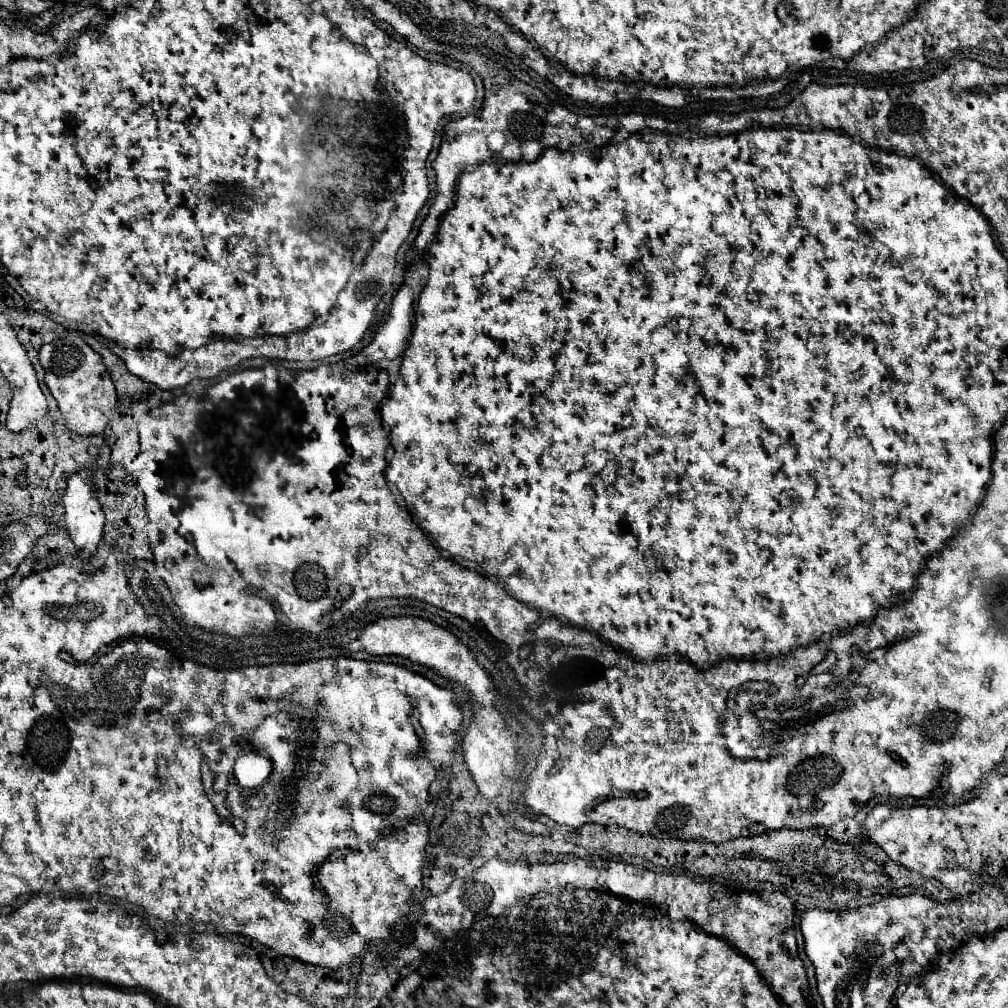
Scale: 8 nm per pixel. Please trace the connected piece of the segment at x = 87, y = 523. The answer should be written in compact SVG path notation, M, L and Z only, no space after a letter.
M86 471L70 475L62 505L64 527L78 549L78 557L82 561L90 561L96 555L98 543L102 539L104 513L92 487L84 481L84 477Z

